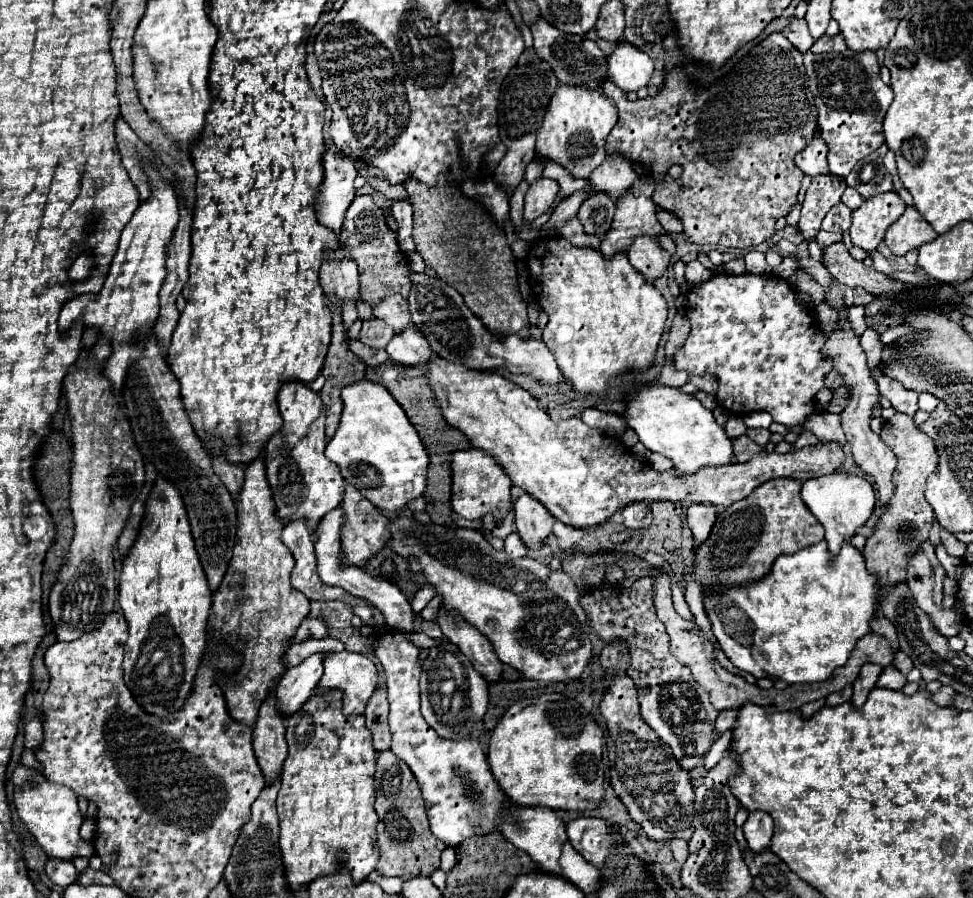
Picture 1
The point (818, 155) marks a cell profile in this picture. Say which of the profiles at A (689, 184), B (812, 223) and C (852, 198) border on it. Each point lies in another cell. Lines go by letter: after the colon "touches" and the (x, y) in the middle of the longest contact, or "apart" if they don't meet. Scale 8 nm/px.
A: touches (802, 151)
B: touches (821, 175)
C: apart

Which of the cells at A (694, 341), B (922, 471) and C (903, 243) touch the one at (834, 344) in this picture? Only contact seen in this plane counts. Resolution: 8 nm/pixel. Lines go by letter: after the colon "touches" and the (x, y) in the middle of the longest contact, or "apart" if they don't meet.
A: touches (827, 355)
B: touches (894, 469)
C: apart

